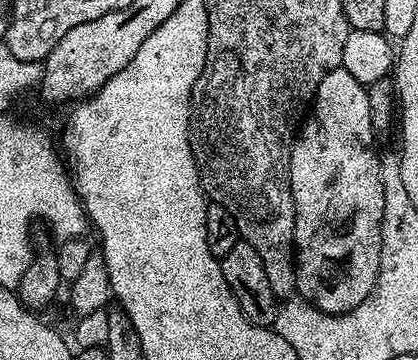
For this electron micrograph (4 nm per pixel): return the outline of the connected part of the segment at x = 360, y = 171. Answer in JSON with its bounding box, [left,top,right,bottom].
[288,67,384,315]

